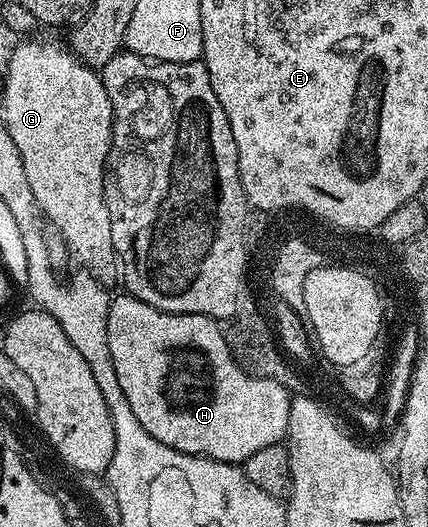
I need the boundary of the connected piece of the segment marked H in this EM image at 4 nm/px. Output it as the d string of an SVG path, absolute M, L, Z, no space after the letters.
M126 292L120 294L120 298L117 296L111 298L111 307L107 313L109 356L113 356L117 381L121 383L121 392L125 392L125 400L129 400L129 408L133 408L133 416L141 420L141 428L145 428L145 432L149 432L153 440L161 440L161 444L186 454L200 454L203 458L212 458L218 462L242 464L249 456L253 456L253 452L261 448L278 446L286 439L292 395L281 384L241 369L234 353L227 346L227 341L223 339L223 331L216 319L206 318L200 314L164 314L163 311L137 300L132 294Z

